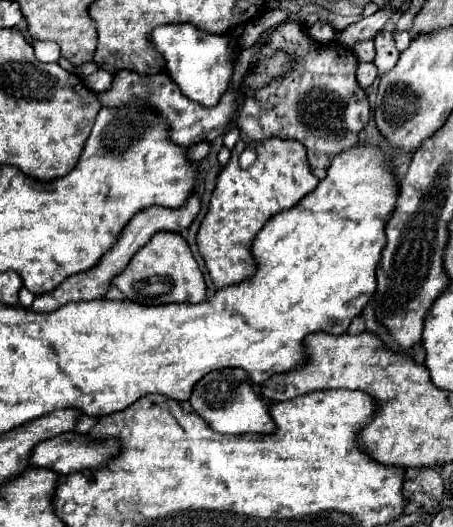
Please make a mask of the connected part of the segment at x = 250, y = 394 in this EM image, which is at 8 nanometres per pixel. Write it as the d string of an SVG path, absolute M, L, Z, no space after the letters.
M226 368L206 374L196 386L190 396L192 410L220 434L270 434L274 432L274 422L268 412L268 404L258 396L254 384L250 382L248 374L238 368Z

